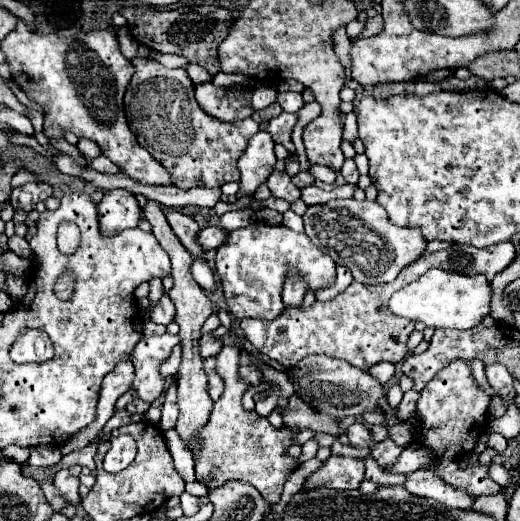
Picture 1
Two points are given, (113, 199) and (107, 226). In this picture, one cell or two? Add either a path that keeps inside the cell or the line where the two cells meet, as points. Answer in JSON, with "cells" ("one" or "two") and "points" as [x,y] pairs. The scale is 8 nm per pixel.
{"cells":"one","points":[[114,206],[114,218]]}

